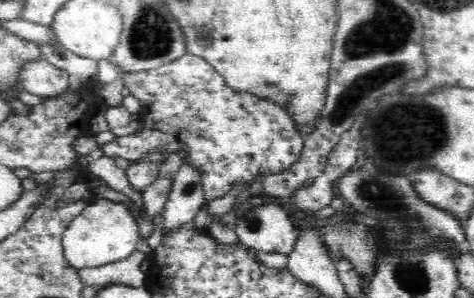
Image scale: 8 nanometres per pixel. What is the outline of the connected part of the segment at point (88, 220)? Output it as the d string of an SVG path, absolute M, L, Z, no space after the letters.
M97 197L76 216L62 236L62 247L67 262L75 269L101 267L129 257L138 247L140 239L137 219L129 207Z

